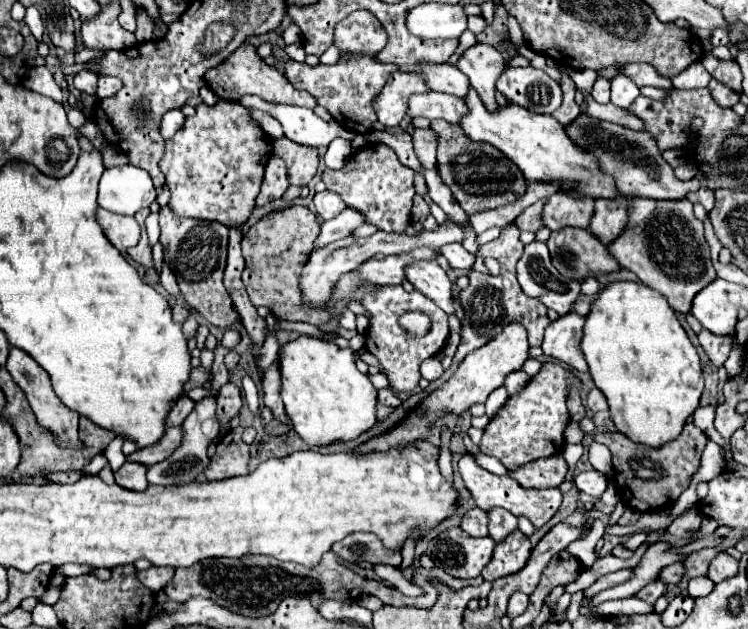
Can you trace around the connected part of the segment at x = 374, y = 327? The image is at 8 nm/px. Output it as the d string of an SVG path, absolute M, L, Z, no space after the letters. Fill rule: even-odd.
M386 285L374 293L366 293L362 297L362 305L372 313L370 327L366 331L366 349L380 361L390 385L394 385L398 391L410 393L420 381L420 363L428 357L434 357L446 343L448 315L420 291L408 293L402 285ZM408 311L420 311L428 315L432 321L432 331L428 331L424 337L412 337L410 333L404 333L400 329L400 317Z

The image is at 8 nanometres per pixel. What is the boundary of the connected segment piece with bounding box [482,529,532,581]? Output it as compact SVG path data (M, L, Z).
M516 529L516 533L510 533L504 541L500 541L500 545L494 547L492 561L484 567L482 577L488 581L494 581L498 577L520 571L530 551L532 551L530 539L520 529Z

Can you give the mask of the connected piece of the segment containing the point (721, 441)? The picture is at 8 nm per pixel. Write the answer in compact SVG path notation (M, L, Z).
M700 405L694 413L692 413L692 421L696 427L700 427L708 437L710 437L716 444L720 447L726 449L725 460L732 459L732 450L729 440L725 440L714 428L714 416L715 416L716 407L712 405Z

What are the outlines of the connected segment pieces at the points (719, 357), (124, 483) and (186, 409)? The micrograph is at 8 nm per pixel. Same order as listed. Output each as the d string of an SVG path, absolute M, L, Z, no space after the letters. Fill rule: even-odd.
M702 329L698 333L698 339L700 339L700 345L702 349L706 351L706 355L710 357L710 361L720 367L726 359L728 359L728 353L730 353L730 345L732 345L732 337L716 337L714 333L708 333L708 329Z
M124 463L114 475L116 475L116 483L124 489L130 491L144 491L148 487L146 481L146 465L142 463Z
M182 396L182 399L178 399L178 403L174 405L174 409L172 409L172 411L168 413L168 417L166 417L166 429L172 427L172 425L180 425L191 413L195 403L188 399L190 398L187 396Z

